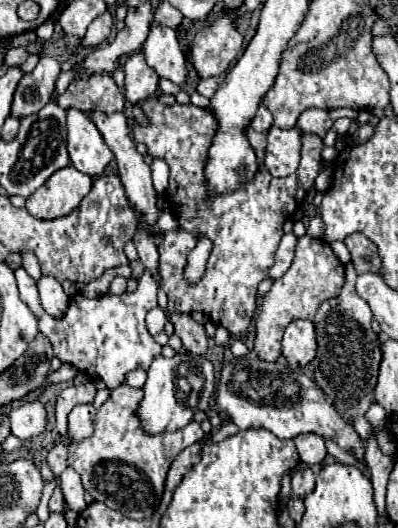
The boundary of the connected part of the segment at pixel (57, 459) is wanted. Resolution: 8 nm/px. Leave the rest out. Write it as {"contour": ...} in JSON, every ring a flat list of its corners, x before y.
{"contour":[[56,441,56,445,48,451,48,465,50,469,60,475,66,469,66,459,68,459,68,447,64,441]]}

